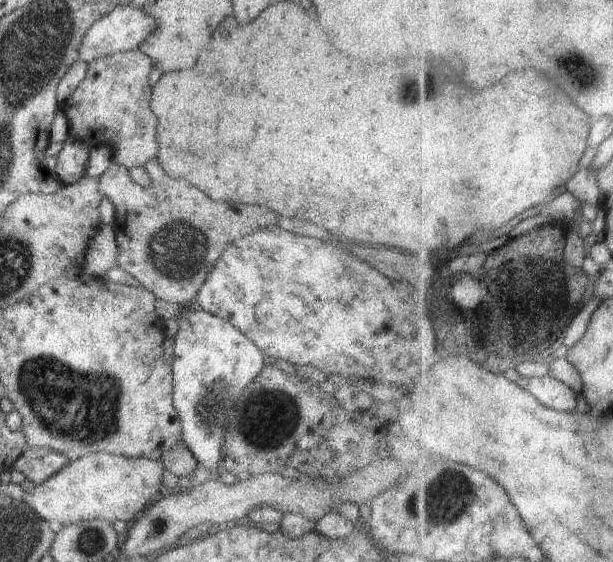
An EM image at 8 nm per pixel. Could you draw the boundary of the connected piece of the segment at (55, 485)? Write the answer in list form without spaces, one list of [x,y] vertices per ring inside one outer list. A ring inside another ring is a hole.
[[[98,452],[91,457],[86,456],[70,462],[67,467],[51,475],[41,485],[27,487],[31,494],[31,509],[48,525],[53,522],[62,526],[69,526],[81,522],[102,519],[113,525],[117,520],[128,524],[138,517],[139,514],[151,505],[164,491],[162,485],[163,467],[159,460],[146,458],[131,458],[121,455]]]

